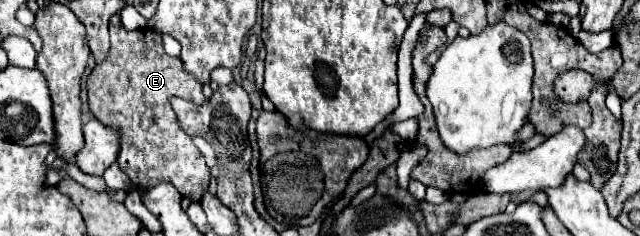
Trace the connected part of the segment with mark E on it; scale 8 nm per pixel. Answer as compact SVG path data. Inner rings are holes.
M119 16L109 22L111 50L103 62L97 62L87 76L89 106L95 118L119 132L119 166L131 178L135 188L149 190L159 182L171 182L181 194L189 194L191 200L199 200L209 184L209 168L191 142L191 136L179 128L175 110L171 110L169 98L179 96L193 104L203 104L203 86L195 76L183 72L183 62L169 56L163 50L161 34L145 28L127 32L123 30ZM147 36L145 41L141 38ZM154 43L155 46L153 46Z

